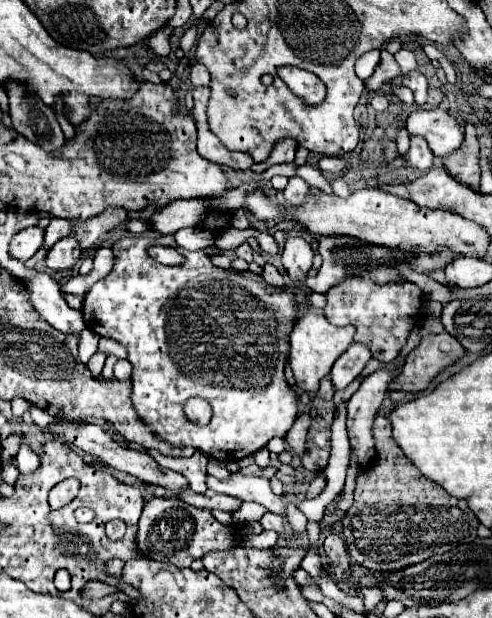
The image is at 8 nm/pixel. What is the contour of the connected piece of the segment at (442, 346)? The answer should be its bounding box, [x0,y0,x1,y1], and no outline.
[389,331,465,391]

